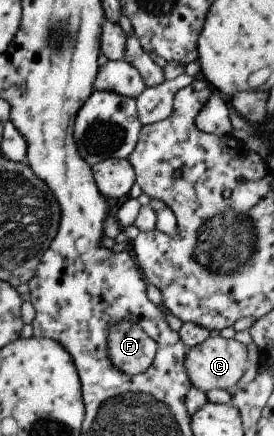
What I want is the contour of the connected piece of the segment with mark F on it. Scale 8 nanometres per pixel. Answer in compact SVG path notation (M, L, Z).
M131 321L111 327L106 346L112 364L129 375L143 373L153 363L158 348L148 331Z

